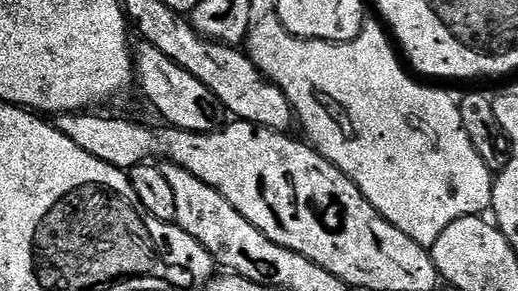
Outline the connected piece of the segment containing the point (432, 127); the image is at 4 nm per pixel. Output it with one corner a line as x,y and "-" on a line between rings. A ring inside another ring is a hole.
277,17
261,19
262,18
259,18
257,22
251,26
248,36
248,54
251,61
262,70
263,75
265,75
270,82
275,83
275,85
284,92
286,100
294,106
294,114
300,127
302,123
303,129
310,134
310,136
308,136
309,142
313,144
317,150
322,152
326,160
340,168
340,170
362,190
362,196
364,196
388,222
392,225
396,225
396,229
400,229
400,233
412,237
412,241
416,241
420,246
430,249
436,239
440,237
440,233
443,233
444,229
456,221
457,218
462,218
465,215
481,216
483,213
491,210
490,202
492,201
492,189
494,188
495,176
488,169
484,157
476,149
476,145
472,141
472,137
468,133
468,129
460,117
460,109
458,108
459,100
457,98
453,99
446,91
437,91
434,87
425,87
424,84
417,83
417,81
422,82
417,78
414,78
415,80
409,79
409,77
406,76
407,68
404,66
395,44
392,42
391,36
387,34
385,30
382,32
381,29
374,24
374,21
370,21
363,27
362,34
357,35
352,41
348,41
347,43
329,43
323,39
301,39
300,37
296,37
284,29
284,25

